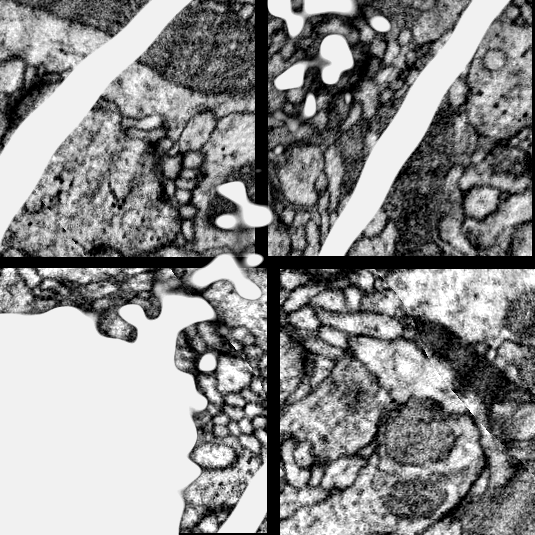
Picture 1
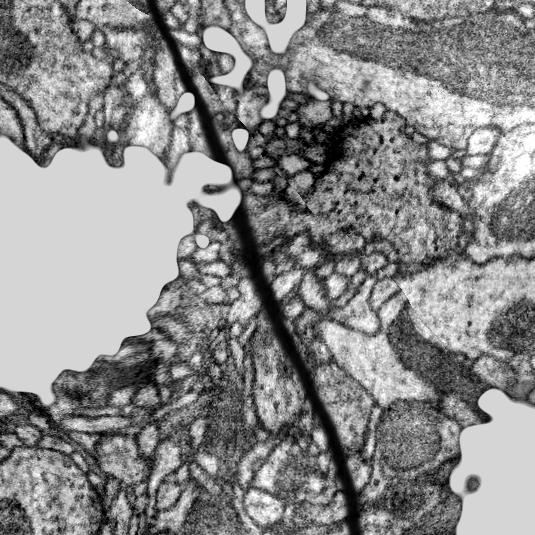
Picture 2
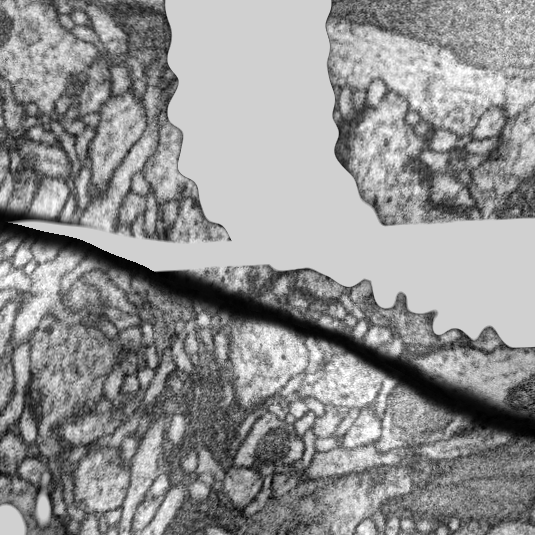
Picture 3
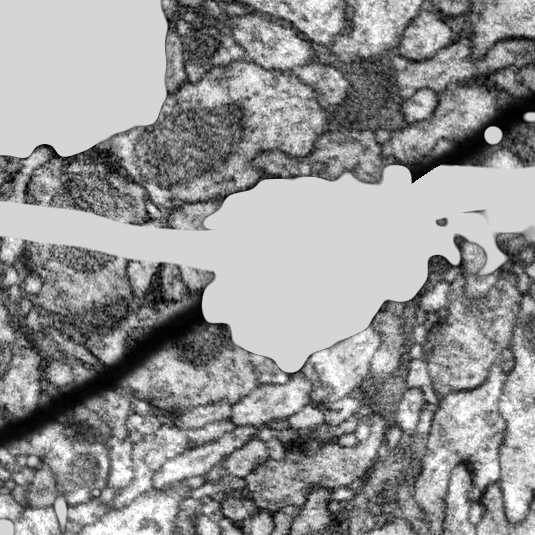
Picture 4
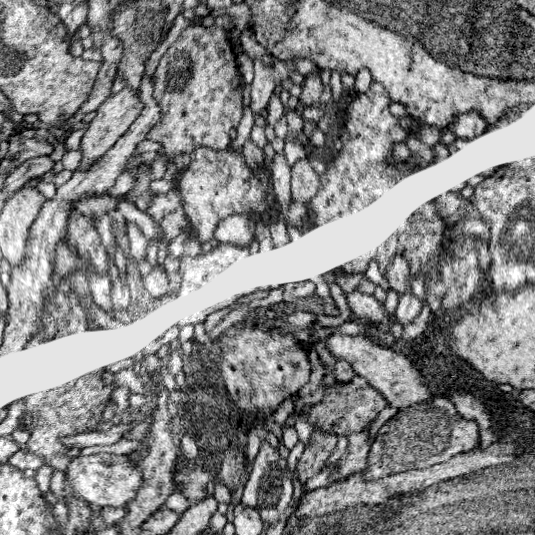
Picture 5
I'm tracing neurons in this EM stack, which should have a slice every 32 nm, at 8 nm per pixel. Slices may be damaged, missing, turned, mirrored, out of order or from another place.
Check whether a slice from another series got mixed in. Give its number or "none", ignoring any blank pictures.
4

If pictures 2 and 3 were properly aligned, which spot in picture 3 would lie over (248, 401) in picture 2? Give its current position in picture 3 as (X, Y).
(223, 392)

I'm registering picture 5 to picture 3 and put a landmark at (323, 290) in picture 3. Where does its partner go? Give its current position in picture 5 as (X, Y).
(350, 268)

